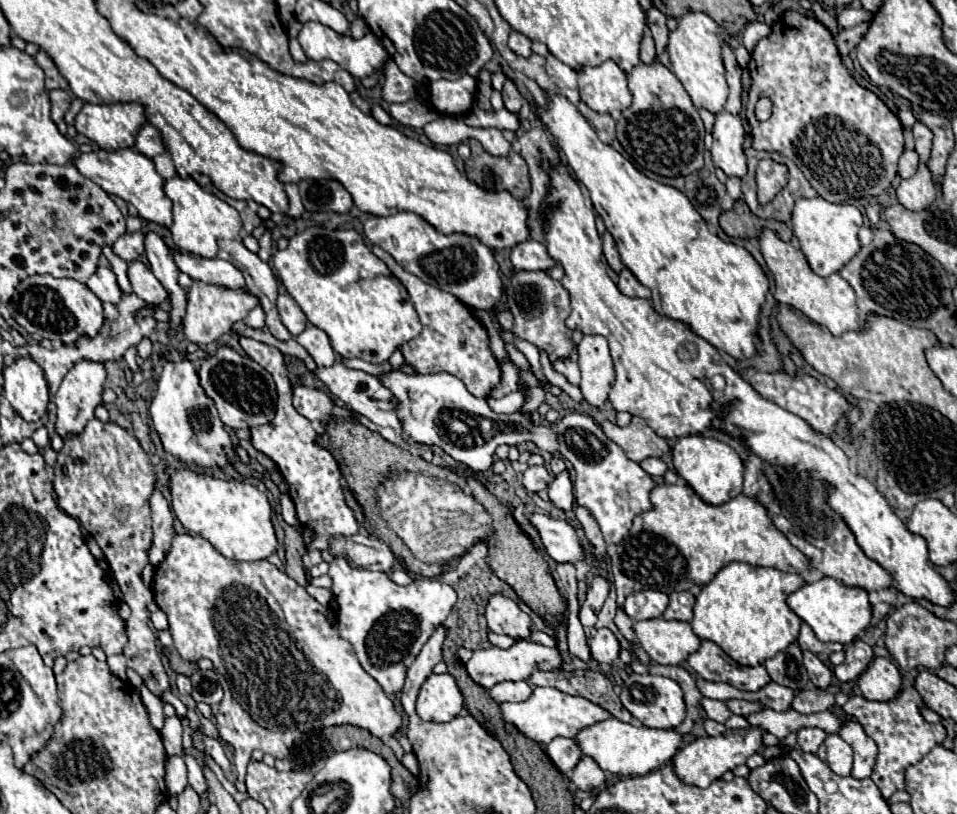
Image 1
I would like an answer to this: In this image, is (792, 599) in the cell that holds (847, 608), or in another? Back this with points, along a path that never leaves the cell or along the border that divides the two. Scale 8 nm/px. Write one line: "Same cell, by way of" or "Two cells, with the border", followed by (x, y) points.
Same cell, by way of (846, 609)

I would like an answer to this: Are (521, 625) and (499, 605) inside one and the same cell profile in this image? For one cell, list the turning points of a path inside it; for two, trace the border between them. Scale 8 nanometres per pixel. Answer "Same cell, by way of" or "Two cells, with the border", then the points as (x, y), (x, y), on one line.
Same cell, by way of (510, 617)

